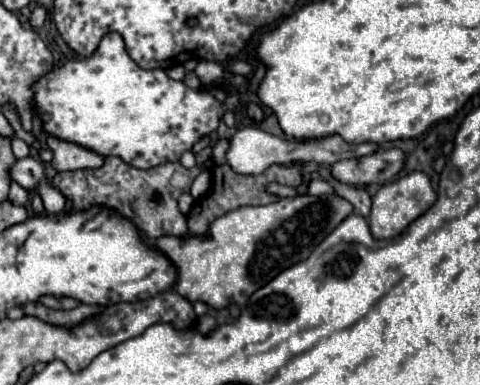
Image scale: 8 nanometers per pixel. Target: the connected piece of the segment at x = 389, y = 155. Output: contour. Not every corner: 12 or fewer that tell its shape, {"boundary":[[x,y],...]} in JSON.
{"boundary":[[388,149],[338,161],[332,175],[346,185],[390,181],[404,153]]}

